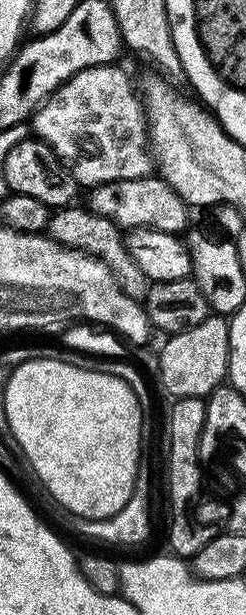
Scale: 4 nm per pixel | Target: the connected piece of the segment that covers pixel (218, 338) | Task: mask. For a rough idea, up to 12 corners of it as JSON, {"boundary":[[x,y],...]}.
{"boundary":[[230,324],[169,336],[162,383],[206,399],[230,374]]}

